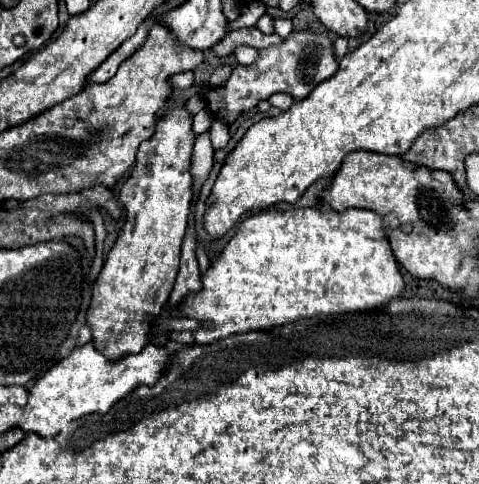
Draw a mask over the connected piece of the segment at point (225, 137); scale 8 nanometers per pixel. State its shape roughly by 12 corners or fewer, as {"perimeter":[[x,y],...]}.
{"perimeter":[[215,121],[209,129],[215,149],[229,143],[229,127]]}

